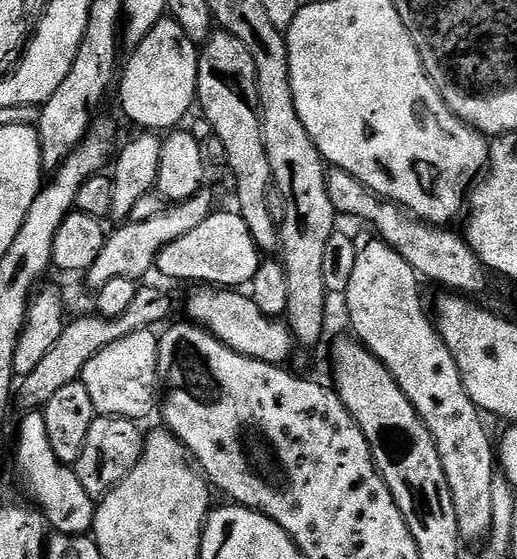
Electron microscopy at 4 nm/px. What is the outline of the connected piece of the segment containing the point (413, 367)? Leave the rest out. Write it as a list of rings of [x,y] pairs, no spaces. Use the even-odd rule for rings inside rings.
[[[369,237],[357,249],[355,269],[351,276],[351,285],[347,285],[343,296],[345,307],[349,310],[349,323],[353,326],[352,334],[395,377],[399,389],[407,393],[407,401],[415,405],[415,413],[427,425],[435,445],[439,449],[439,461],[443,461],[443,473],[447,473],[447,485],[451,489],[451,501],[455,501],[455,521],[459,521],[459,533],[462,540],[484,540],[493,527],[493,510],[491,509],[491,481],[495,474],[495,443],[489,440],[485,432],[482,412],[471,401],[467,389],[463,385],[463,377],[459,373],[459,365],[455,365],[455,357],[451,357],[451,349],[443,341],[434,320],[425,312],[421,304],[421,285],[415,269],[411,267],[382,239]]]

